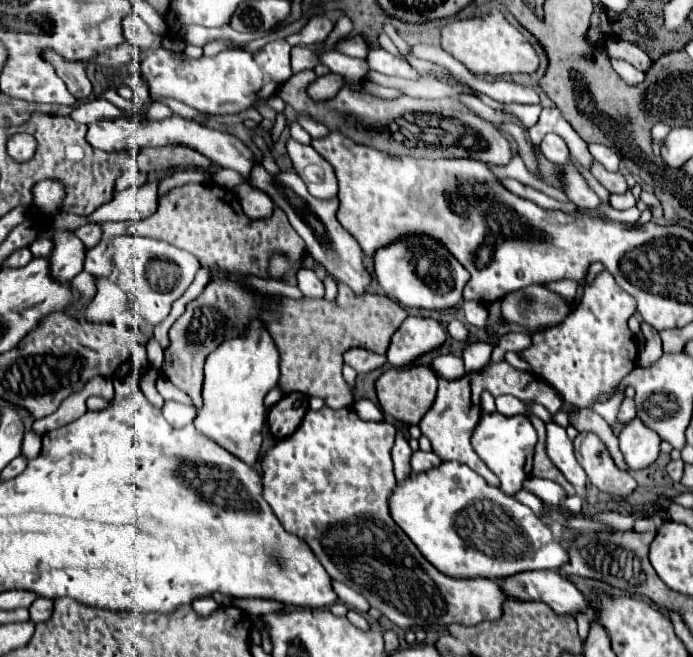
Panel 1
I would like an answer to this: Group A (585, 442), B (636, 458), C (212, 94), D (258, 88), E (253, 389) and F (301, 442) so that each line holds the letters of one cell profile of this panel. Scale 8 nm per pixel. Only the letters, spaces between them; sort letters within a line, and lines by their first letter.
A
B
C D
E
F

